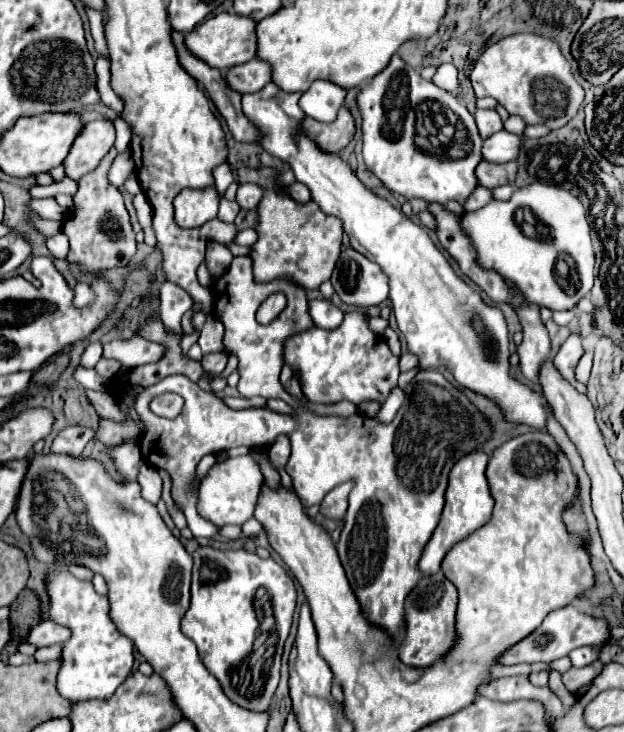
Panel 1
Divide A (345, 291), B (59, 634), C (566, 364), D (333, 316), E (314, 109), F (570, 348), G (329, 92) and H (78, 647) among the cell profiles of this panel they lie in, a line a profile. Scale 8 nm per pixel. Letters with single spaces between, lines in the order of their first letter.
A
B
C F
D
E G
H

